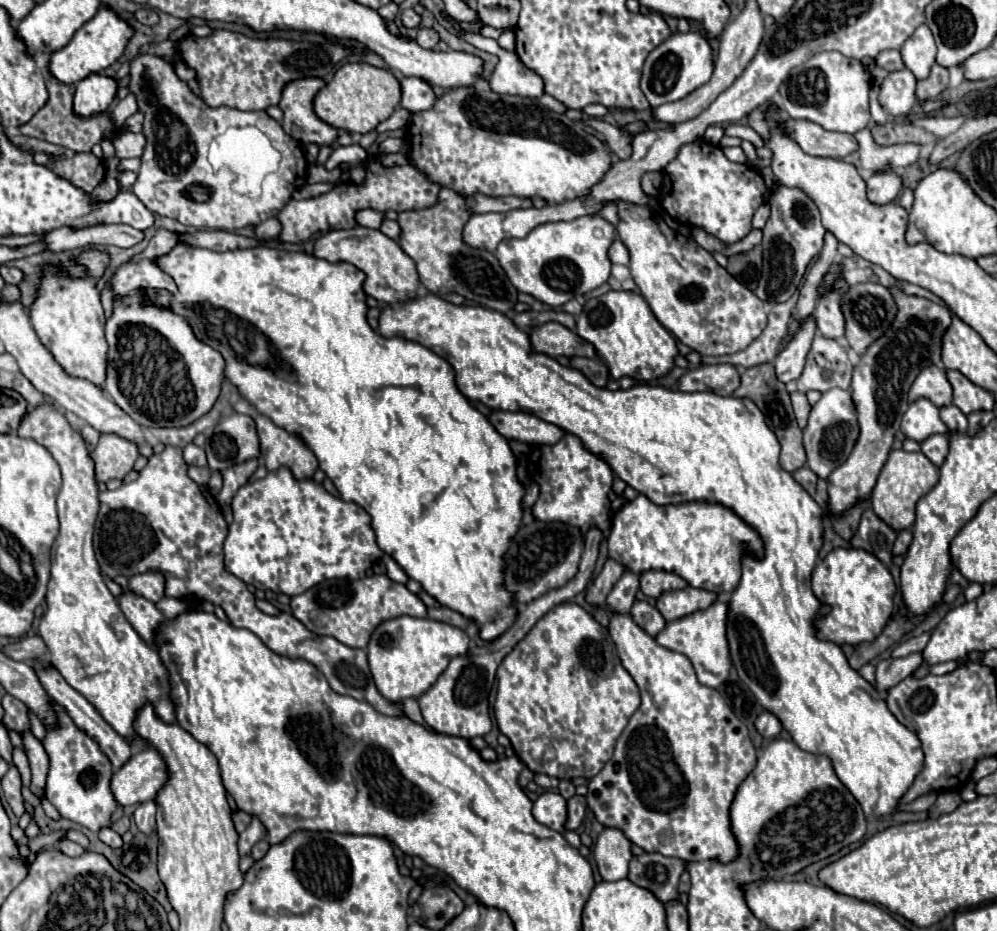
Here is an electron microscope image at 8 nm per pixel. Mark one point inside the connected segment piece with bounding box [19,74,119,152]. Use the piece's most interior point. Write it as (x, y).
(56, 122)

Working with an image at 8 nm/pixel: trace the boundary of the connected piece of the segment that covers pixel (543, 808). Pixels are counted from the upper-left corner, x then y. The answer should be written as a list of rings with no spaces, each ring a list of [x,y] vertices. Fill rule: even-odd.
[[[543,792],[533,804],[533,816],[537,822],[549,826],[551,830],[565,832],[567,802],[557,792]]]

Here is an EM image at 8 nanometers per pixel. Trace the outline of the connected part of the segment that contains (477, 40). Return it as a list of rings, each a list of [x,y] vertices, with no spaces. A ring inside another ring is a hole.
[[[465,32],[461,38],[479,50],[498,56],[499,64],[495,72],[487,76],[487,82],[493,92],[513,94],[521,98],[541,98],[545,94],[543,78],[537,72],[529,70],[515,52],[501,48],[495,40],[483,38],[481,34]]]

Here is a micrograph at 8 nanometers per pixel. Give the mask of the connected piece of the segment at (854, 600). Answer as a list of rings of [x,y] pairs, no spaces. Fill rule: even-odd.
[[[835,548],[813,570],[815,596],[831,606],[831,612],[817,620],[817,636],[835,644],[861,644],[875,640],[885,620],[895,609],[895,582],[879,558],[859,548]]]

